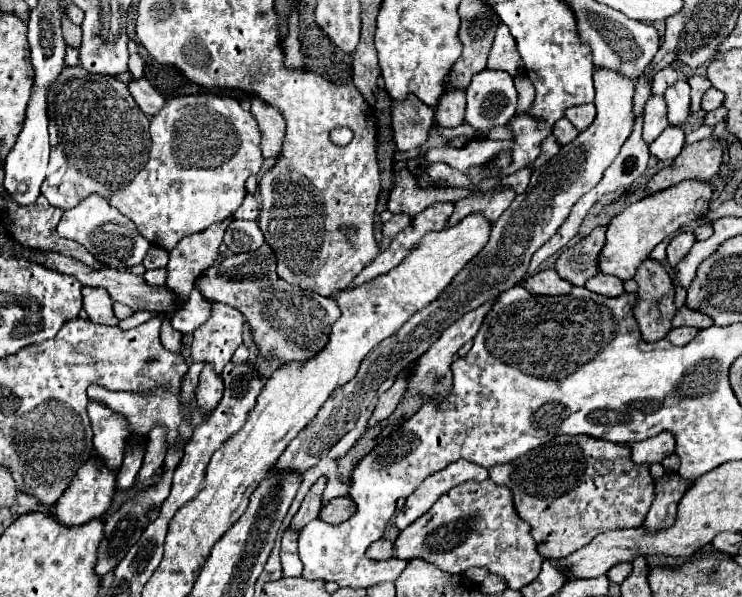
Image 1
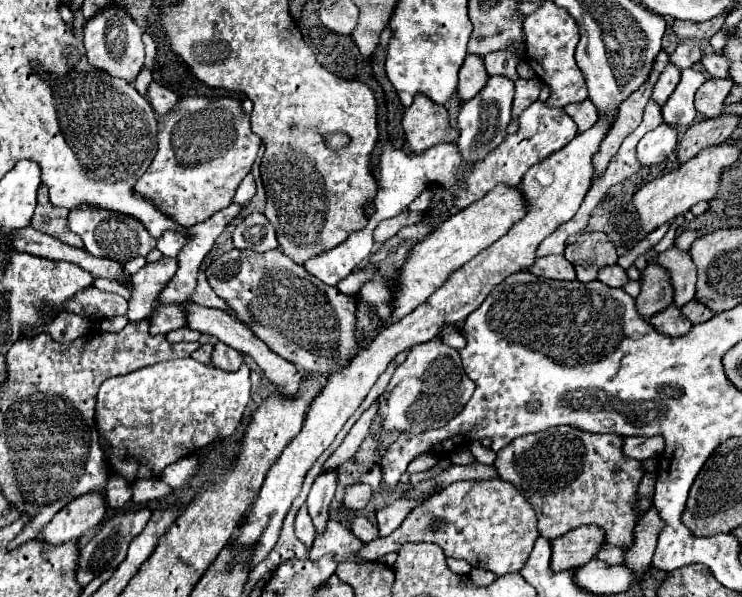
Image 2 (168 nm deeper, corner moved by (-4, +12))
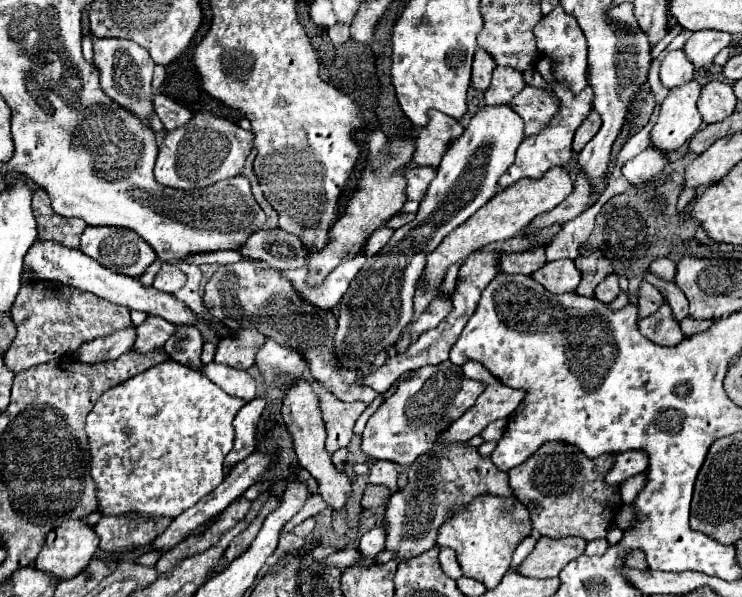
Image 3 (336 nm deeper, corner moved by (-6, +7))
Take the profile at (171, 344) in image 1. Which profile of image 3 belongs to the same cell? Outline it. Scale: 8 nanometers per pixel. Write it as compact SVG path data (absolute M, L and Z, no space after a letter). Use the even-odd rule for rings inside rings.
M186 326L180 328L174 336L168 338L164 344L164 350L172 356L172 360L190 364L190 366L200 366L200 352L202 352L202 336L198 328Z

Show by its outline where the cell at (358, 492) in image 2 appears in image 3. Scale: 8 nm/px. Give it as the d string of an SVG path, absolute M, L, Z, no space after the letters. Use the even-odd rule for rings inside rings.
M368 484L360 504L362 504L362 508L376 508L376 506L386 504L388 498L390 498L390 490L388 490L386 486L374 486L374 484Z

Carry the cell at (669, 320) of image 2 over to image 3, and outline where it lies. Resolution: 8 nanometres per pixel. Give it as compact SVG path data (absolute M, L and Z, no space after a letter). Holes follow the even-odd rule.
M666 302L652 316L642 318L638 322L638 328L648 340L652 340L660 346L676 346L684 340L680 322L674 320L674 314Z

